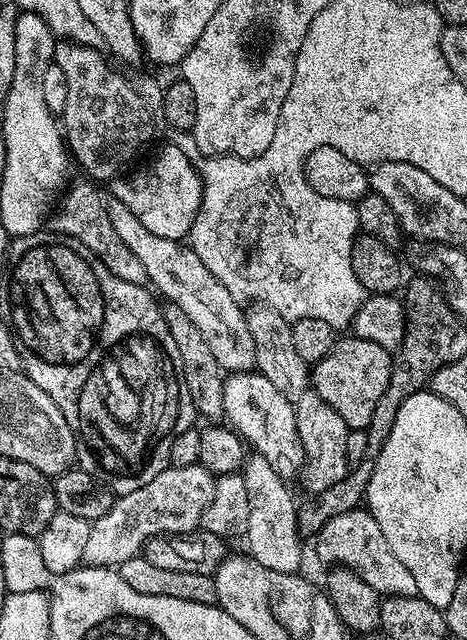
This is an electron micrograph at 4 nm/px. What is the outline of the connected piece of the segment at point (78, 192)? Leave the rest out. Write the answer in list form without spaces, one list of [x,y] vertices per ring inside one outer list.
[[[82,180],[79,186],[73,186],[71,185],[63,193],[53,211],[52,229],[54,233],[67,234],[80,240],[80,244],[87,246],[104,264],[104,268],[112,272],[112,276],[120,280],[128,280],[137,286],[143,285],[146,282],[144,264],[140,264],[140,260],[136,260],[134,253],[122,243],[120,236],[116,236],[116,228],[112,228],[112,220],[108,220],[106,202],[98,195],[99,187],[86,180]]]

